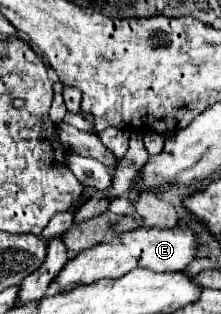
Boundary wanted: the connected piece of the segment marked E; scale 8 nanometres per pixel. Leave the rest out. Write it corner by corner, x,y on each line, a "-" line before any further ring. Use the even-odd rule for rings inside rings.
134,228
130,232
124,232
110,242
96,244
88,250
82,250
76,258
68,260
66,266
60,270
60,274
54,278
60,292
64,292
68,286
86,286
94,284
98,280
110,278
122,278
134,268
148,268
154,272
178,272
184,266
192,262
196,254
196,242
190,228
172,228
172,230
160,230
160,228

